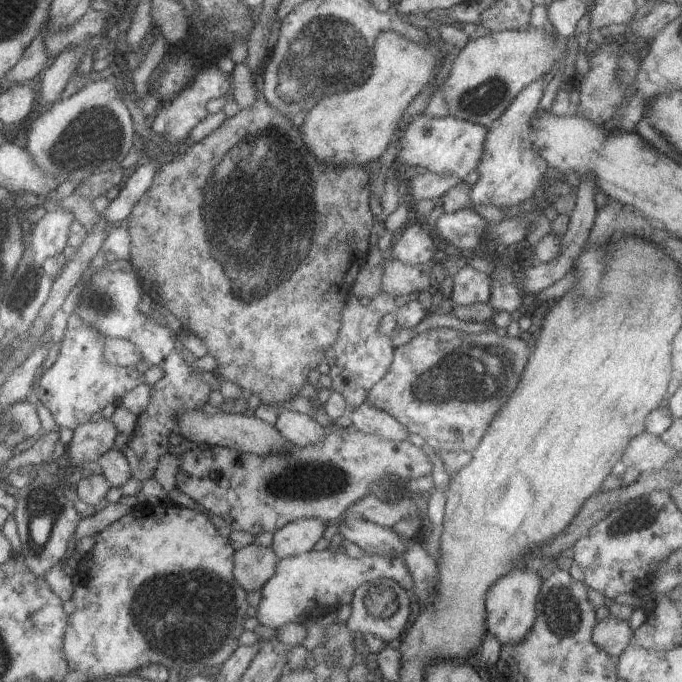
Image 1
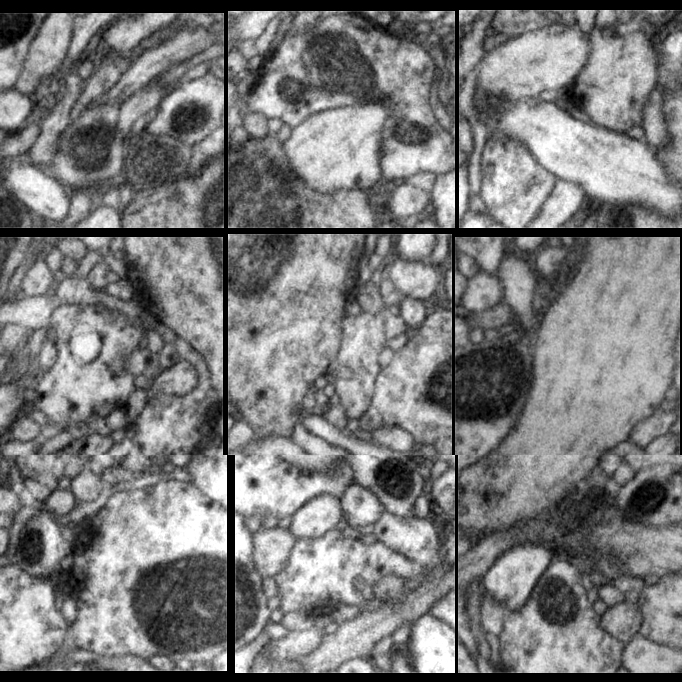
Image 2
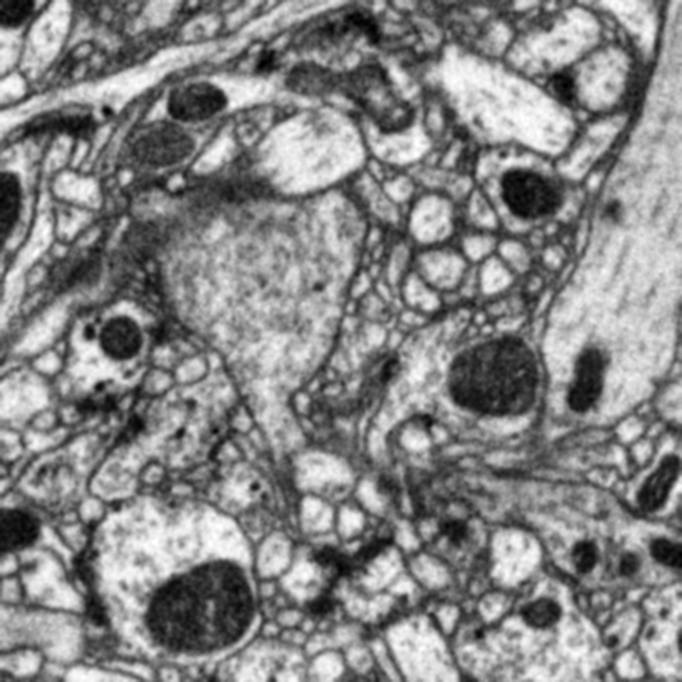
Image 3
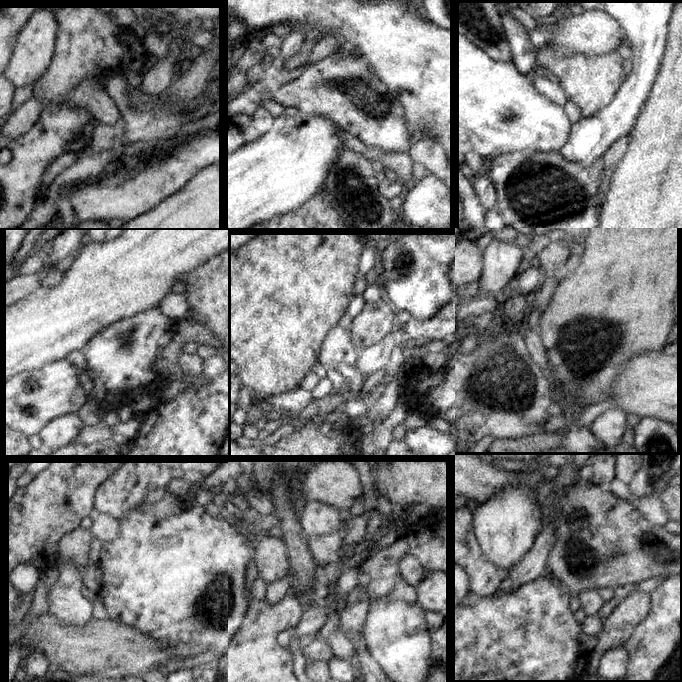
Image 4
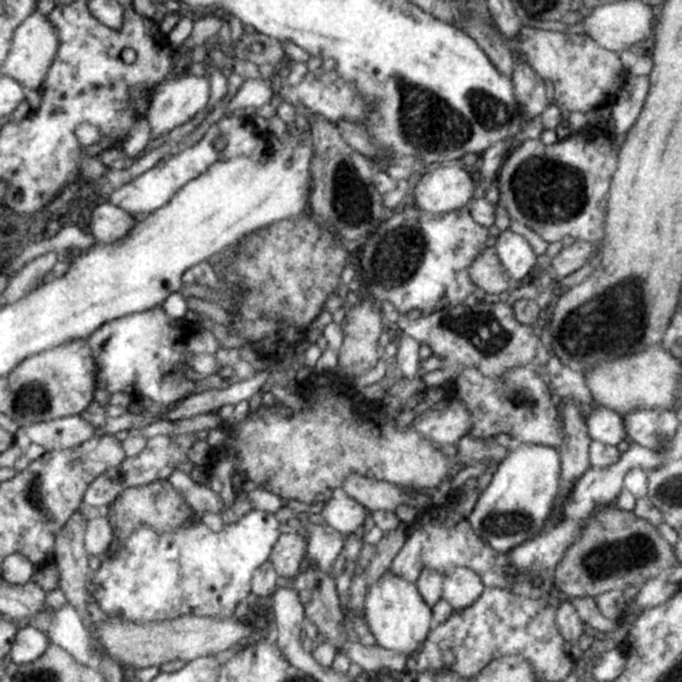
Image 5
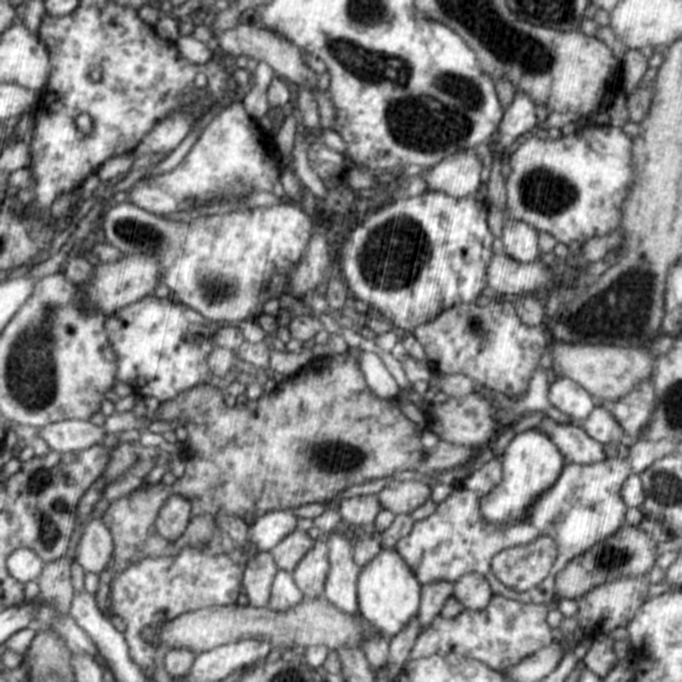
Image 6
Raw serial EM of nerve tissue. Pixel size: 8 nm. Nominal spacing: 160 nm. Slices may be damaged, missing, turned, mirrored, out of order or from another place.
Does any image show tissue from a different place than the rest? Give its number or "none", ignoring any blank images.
none

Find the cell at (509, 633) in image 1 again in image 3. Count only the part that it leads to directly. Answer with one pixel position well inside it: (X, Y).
(515, 553)

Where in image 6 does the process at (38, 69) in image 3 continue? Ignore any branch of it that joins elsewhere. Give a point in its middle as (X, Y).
(24, 59)

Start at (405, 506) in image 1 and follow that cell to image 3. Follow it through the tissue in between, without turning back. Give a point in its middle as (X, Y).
(352, 520)

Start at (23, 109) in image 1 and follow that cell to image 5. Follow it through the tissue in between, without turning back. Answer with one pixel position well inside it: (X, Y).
(2, 96)

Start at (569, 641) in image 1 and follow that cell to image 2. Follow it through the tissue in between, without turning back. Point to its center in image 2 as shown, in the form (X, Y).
(553, 651)

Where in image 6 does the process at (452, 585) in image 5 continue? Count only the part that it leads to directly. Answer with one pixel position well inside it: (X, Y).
(472, 592)

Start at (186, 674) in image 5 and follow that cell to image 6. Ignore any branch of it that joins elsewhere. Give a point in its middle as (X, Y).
(211, 668)

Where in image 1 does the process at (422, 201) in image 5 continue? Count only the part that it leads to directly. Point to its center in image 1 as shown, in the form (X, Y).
(415, 246)

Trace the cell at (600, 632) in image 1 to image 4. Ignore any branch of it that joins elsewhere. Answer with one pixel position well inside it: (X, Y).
(631, 610)

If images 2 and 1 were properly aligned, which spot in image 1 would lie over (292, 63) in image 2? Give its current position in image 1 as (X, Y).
(292, 52)

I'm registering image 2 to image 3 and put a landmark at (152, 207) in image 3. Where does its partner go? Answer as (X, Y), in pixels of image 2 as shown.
(148, 220)

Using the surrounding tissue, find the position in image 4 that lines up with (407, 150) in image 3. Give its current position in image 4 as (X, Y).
(402, 150)

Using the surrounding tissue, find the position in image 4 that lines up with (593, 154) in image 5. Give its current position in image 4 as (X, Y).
(597, 157)

